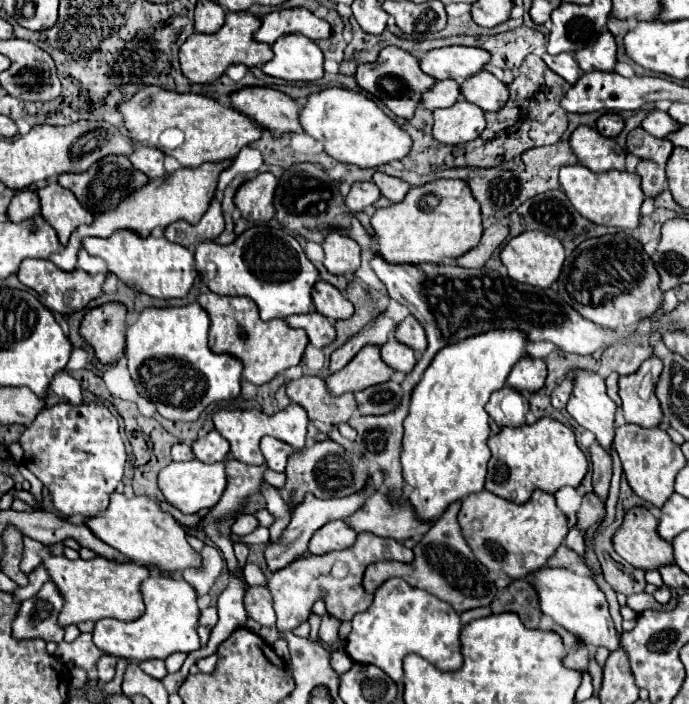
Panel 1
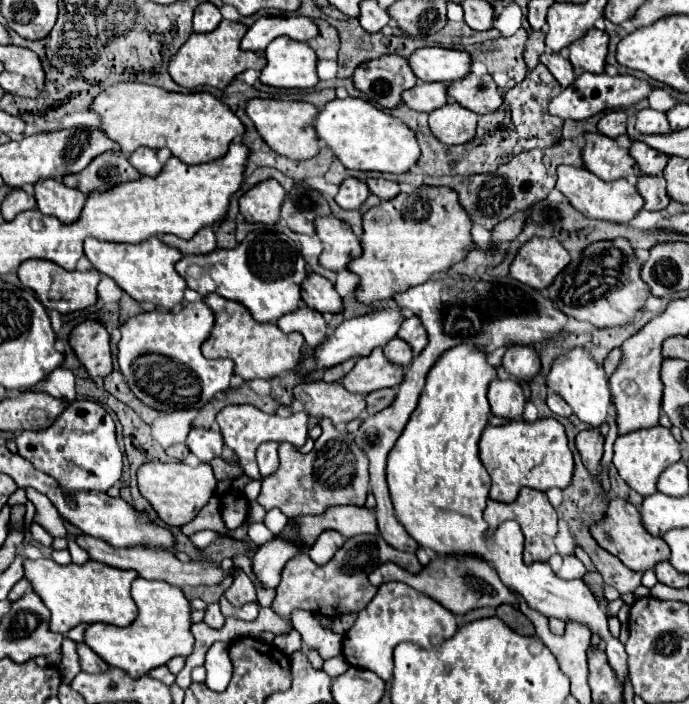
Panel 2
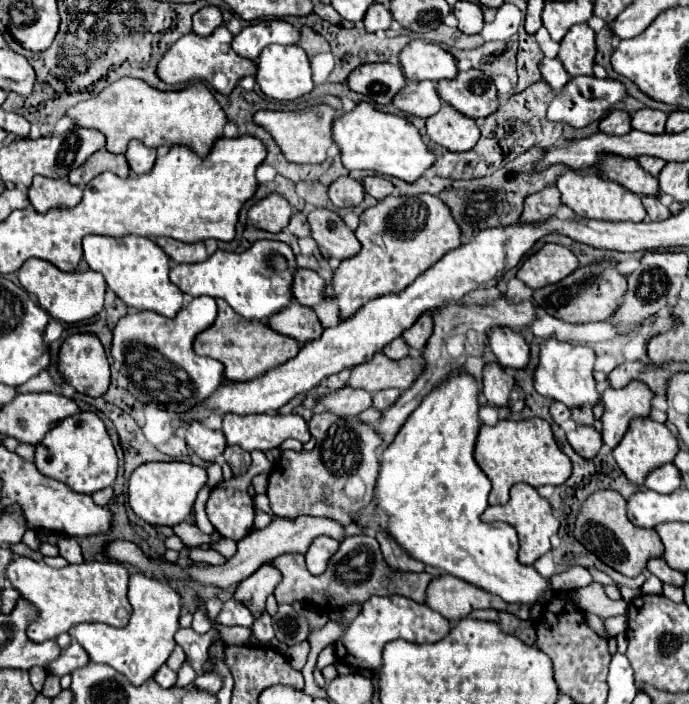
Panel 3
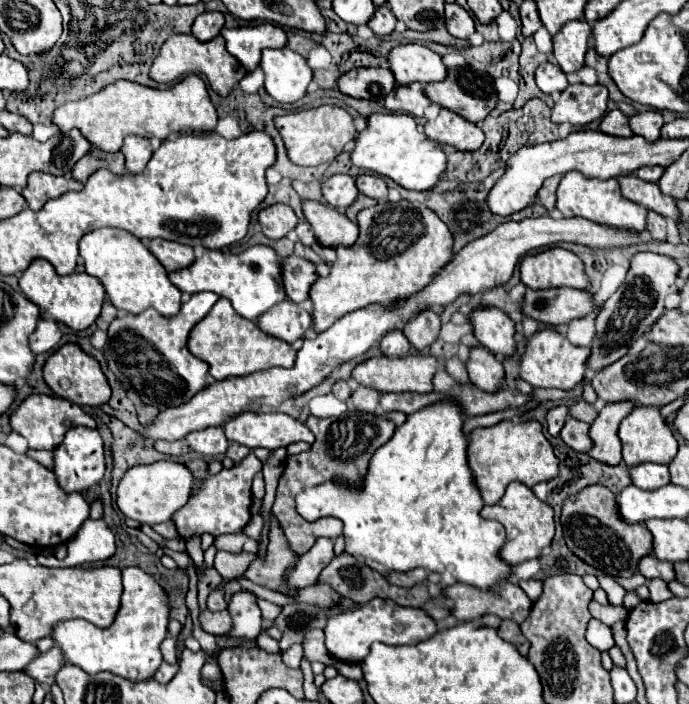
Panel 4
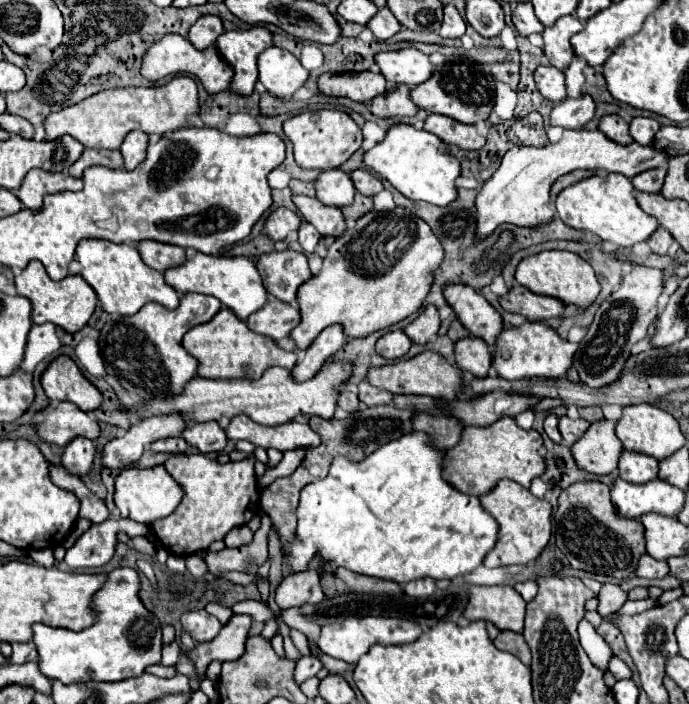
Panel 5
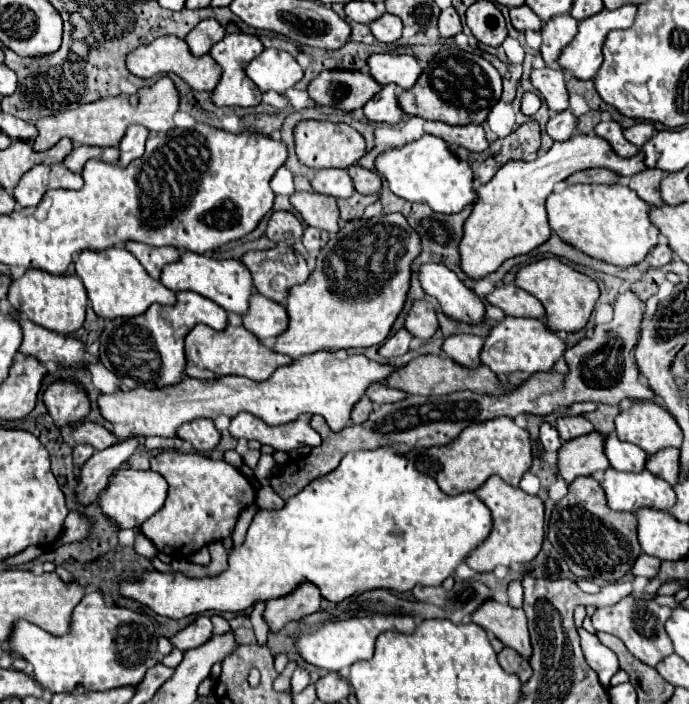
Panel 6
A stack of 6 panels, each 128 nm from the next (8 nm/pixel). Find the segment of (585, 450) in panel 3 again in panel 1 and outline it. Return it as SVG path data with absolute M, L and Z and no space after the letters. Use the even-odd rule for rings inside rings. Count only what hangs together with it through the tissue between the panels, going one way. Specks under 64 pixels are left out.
M590 444L590 466L592 466L592 484L594 484L594 494L602 500L608 496L610 488L610 478L612 478L612 460L610 454L598 444Z

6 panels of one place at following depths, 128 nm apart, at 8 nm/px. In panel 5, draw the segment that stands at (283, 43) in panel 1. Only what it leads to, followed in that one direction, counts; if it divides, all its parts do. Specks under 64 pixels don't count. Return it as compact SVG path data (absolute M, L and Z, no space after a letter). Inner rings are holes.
M270 46L258 56L258 72L264 88L276 98L292 98L292 94L304 86L308 70L294 54L282 48Z

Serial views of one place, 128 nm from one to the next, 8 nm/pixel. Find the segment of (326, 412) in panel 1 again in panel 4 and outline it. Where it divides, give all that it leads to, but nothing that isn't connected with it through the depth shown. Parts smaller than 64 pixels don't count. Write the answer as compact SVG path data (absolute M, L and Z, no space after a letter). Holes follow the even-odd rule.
M358 386L356 392L352 392L350 402L356 410L374 412L378 408L378 402L380 402L380 392L372 390L372 388L366 388L366 386Z

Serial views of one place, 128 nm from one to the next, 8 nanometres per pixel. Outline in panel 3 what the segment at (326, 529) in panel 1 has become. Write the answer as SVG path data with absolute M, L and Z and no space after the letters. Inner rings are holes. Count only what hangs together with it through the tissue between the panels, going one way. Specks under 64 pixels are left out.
M318 536L314 540L314 544L310 544L308 552L304 554L306 556L306 566L308 566L308 572L318 576L326 570L328 566L328 560L330 556L338 550L340 542L334 540L334 538L328 538L328 536Z

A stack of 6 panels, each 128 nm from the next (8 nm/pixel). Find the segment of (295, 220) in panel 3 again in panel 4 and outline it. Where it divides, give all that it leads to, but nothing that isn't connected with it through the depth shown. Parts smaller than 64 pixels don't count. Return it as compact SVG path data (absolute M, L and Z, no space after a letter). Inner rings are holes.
M300 222L300 224L296 226L296 232L298 232L298 238L300 238L300 242L302 242L304 246L312 246L312 244L316 242L316 236L314 236L314 232L312 232L310 224Z

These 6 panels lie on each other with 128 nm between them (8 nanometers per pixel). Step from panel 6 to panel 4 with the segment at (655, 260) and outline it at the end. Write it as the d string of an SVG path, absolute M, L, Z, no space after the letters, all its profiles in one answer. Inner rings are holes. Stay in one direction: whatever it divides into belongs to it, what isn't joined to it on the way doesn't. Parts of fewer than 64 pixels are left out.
M650 212L648 214L648 232L654 240L666 242L666 220L664 220L664 216L660 216L656 212Z

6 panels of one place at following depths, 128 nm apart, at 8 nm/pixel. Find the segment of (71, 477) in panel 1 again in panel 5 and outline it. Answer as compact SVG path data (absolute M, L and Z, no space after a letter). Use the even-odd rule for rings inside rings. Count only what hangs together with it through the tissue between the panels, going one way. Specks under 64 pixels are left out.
M76 438L64 448L62 464L74 476L86 476L96 456L96 444L88 438Z

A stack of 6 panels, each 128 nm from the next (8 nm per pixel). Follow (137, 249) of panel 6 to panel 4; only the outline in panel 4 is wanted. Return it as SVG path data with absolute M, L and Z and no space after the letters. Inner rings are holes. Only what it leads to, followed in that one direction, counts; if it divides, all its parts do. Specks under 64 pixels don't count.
M154 238L148 242L148 250L158 258L158 262L168 270L180 270L188 268L188 264L194 262L194 250L190 246L168 242L164 238Z

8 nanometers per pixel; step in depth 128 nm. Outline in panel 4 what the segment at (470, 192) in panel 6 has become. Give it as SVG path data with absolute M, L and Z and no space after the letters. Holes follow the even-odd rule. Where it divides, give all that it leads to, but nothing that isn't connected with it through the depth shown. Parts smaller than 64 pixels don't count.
M372 114L366 130L358 132L356 148L350 154L354 166L392 178L406 190L432 190L446 170L446 154L440 144L420 132L416 120L408 114Z

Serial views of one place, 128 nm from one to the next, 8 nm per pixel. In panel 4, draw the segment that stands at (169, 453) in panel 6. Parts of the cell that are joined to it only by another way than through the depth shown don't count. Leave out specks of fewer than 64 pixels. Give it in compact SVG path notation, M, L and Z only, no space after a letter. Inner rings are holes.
M250 452L240 464L232 468L222 468L218 474L210 474L208 464L202 458L188 460L184 466L194 476L194 488L192 488L188 504L172 516L178 536L182 540L188 540L192 536L202 536L202 534L212 534L216 538L222 534L242 532L244 526L250 522L252 478L256 472L262 470L262 462Z

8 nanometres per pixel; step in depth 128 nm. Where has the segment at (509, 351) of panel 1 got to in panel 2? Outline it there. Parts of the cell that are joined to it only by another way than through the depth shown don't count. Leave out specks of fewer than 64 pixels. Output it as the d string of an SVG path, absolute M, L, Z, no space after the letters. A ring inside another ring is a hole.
M462 344L456 348L450 348L432 368L428 374L426 386L422 390L420 402L416 410L412 412L402 436L394 444L394 448L388 454L388 466L386 466L386 480L388 490L394 506L394 514L404 526L404 530L418 542L422 548L430 548L436 554L442 556L478 556L492 564L502 584L514 592L520 594L526 604L544 616L554 616L560 620L576 620L580 624L588 624L592 632L598 632L600 638L606 642L606 654L608 662L612 664L612 670L616 672L616 678L620 684L626 684L628 674L628 656L624 652L624 646L620 640L612 638L608 632L608 618L604 610L598 606L594 594L582 580L562 580L558 578L548 564L524 564L522 562L522 548L524 548L524 536L518 526L518 522L502 522L498 528L488 534L488 524L482 518L482 512L486 508L488 492L490 492L490 476L486 468L482 466L478 458L478 442L482 436L482 430L488 424L490 404L486 398L488 384L496 380L496 368L486 362L486 354L472 348L470 344Z

